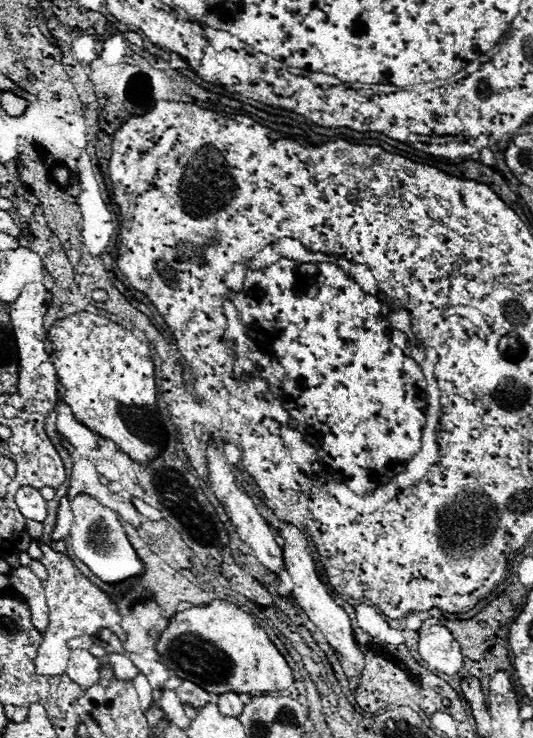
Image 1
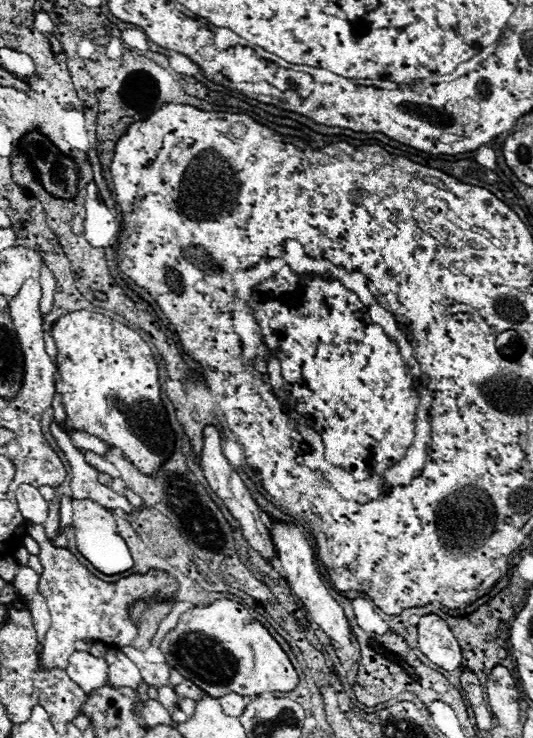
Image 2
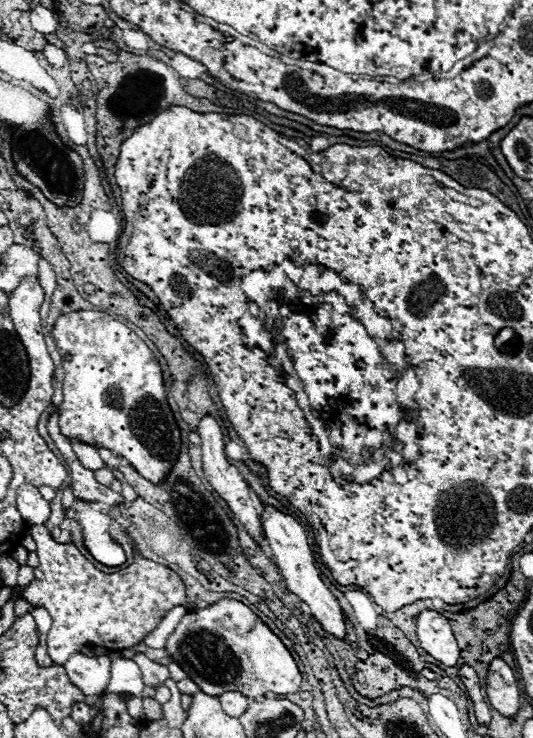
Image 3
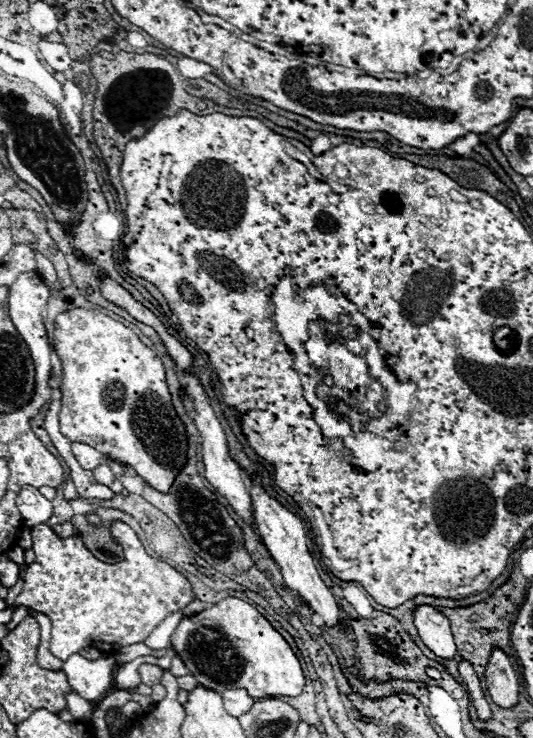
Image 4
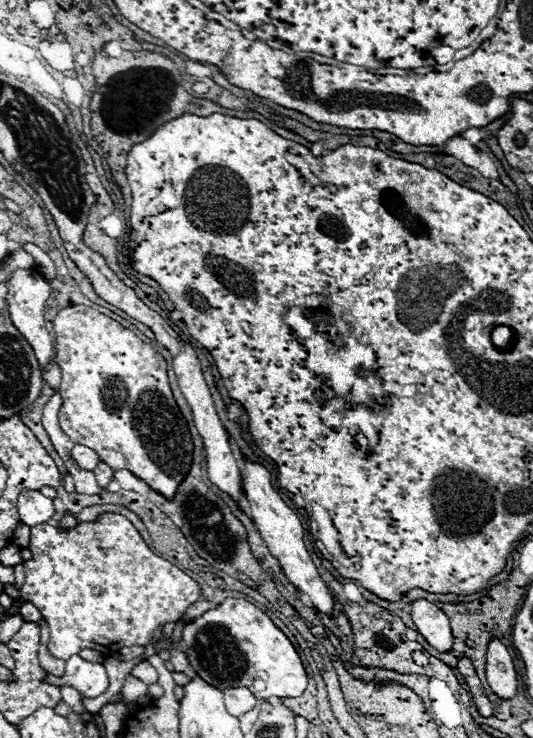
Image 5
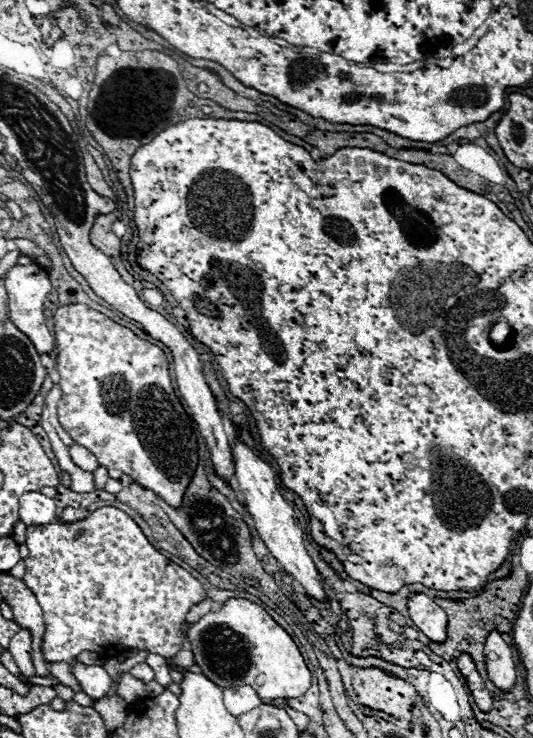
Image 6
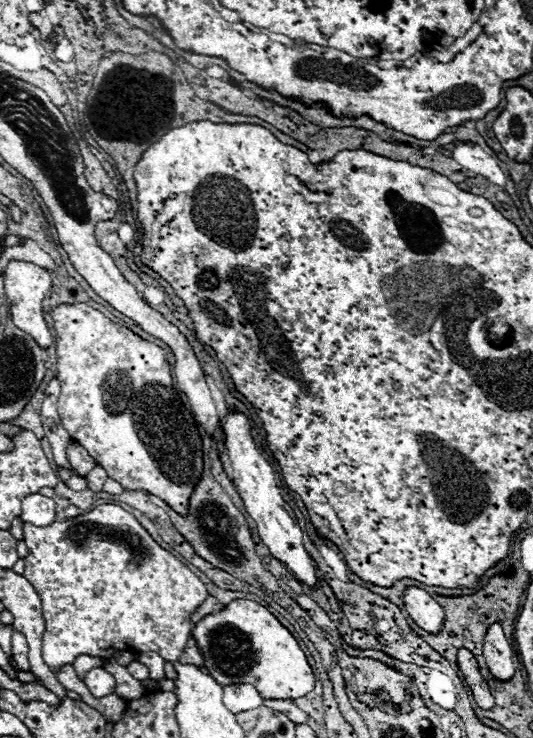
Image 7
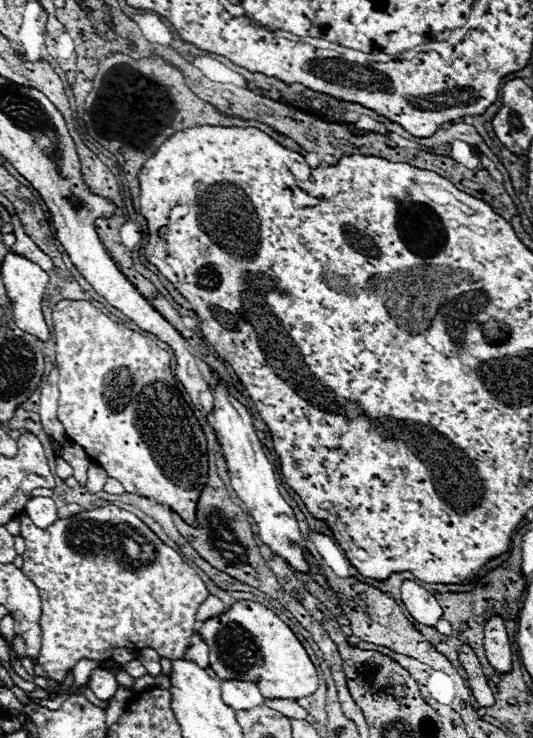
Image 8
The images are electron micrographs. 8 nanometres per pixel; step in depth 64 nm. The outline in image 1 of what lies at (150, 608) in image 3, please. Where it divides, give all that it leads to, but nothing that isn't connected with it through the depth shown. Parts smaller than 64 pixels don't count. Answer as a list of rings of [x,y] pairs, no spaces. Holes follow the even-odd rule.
[[[28,520],[26,522],[26,532],[32,540],[36,540],[40,544],[42,550],[40,562],[46,568],[46,580],[42,584],[44,584],[44,594],[46,594],[48,610],[50,610],[50,624],[48,624],[44,636],[42,636],[42,644],[40,644],[38,658],[36,658],[36,672],[40,672],[44,676],[64,674],[68,658],[70,658],[68,642],[72,638],[96,636],[102,630],[108,630],[110,634],[118,636],[120,642],[124,642],[126,632],[120,626],[122,618],[118,614],[116,602],[108,596],[108,592],[100,590],[94,582],[90,582],[86,576],[82,576],[80,570],[74,566],[74,562],[70,560],[67,554],[56,552],[46,542],[42,542],[42,524],[36,524],[34,520]]]

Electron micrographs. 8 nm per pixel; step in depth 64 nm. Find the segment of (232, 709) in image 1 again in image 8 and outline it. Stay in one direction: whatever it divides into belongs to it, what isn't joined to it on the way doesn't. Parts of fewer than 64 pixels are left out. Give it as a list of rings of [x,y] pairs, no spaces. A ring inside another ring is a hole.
[[[220,680],[220,688],[222,688],[222,700],[234,710],[254,708],[258,704],[264,704],[264,696],[252,682]]]

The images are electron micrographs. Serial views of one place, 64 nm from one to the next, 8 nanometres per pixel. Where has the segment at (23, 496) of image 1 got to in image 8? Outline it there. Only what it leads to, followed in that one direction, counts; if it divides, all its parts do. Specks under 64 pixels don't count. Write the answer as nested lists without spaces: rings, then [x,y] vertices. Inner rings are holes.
[[[42,496],[30,498],[28,504],[24,506],[24,510],[38,528],[48,528],[52,522],[58,520],[56,504],[52,498],[42,498]]]

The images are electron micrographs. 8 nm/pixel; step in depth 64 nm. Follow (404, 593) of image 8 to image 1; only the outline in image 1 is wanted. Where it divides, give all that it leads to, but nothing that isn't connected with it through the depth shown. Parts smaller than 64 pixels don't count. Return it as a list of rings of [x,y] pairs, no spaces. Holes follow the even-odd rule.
[[[426,618],[418,630],[418,636],[418,654],[426,660],[430,670],[442,670],[446,674],[456,674],[462,670],[462,650],[450,630],[436,618]]]

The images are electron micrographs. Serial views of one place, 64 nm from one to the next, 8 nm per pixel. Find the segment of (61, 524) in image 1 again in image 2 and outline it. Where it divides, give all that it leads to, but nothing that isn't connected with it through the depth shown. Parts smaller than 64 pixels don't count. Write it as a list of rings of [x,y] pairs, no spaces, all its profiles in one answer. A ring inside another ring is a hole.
[[[62,496],[62,506],[60,506],[60,524],[72,524],[72,498]]]

